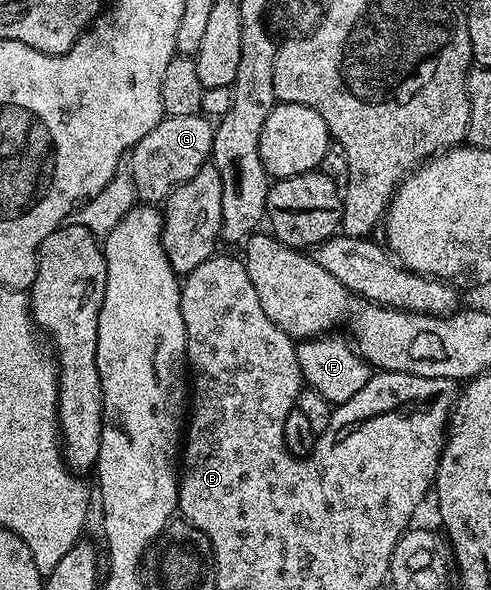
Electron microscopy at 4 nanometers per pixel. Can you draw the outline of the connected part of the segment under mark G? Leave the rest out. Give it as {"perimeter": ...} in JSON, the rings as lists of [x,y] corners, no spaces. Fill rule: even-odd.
{"perimeter":[[[203,114],[164,118],[130,152],[130,176],[139,198],[148,205],[160,205],[178,185],[190,181],[198,169],[212,158],[214,127]]]}

